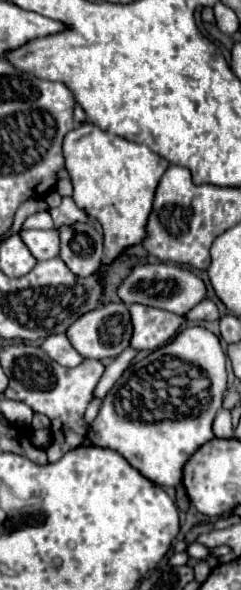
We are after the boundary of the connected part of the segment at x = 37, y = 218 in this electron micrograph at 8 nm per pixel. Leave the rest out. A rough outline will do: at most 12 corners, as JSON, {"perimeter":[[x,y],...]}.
{"perimeter":[[38,211],[22,227],[52,229],[54,221],[48,211]]}

